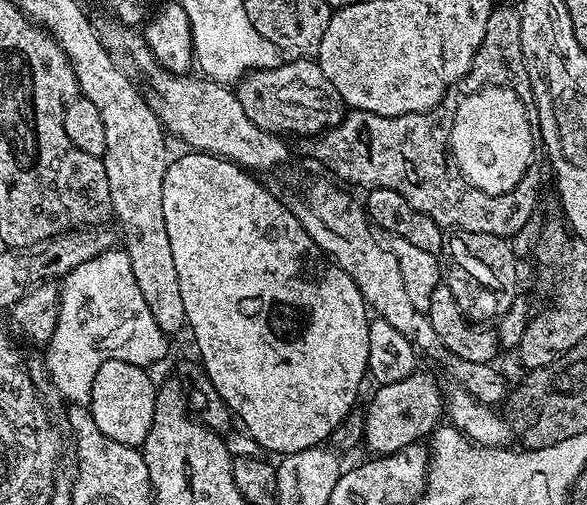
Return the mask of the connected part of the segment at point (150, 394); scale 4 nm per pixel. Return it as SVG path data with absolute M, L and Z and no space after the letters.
M109 359L98 367L97 374L94 375L93 386L90 390L90 398L87 406L91 417L107 438L113 439L122 445L140 447L148 432L152 428L153 410L156 408L156 383L152 382L149 372L133 363L123 362L121 359Z

